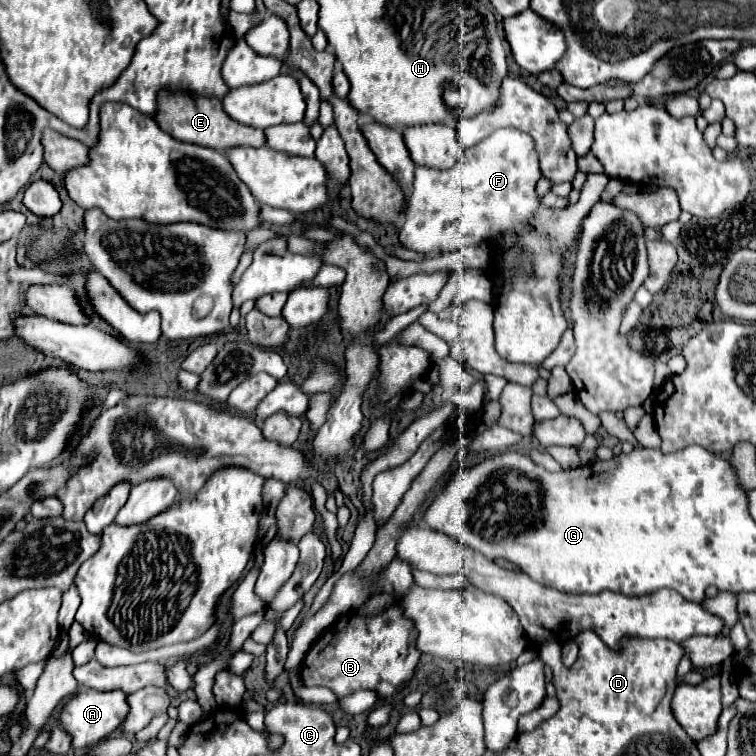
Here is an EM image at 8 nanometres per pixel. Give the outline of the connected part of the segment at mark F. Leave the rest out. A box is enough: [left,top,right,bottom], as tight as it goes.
[400,128,608,364]

